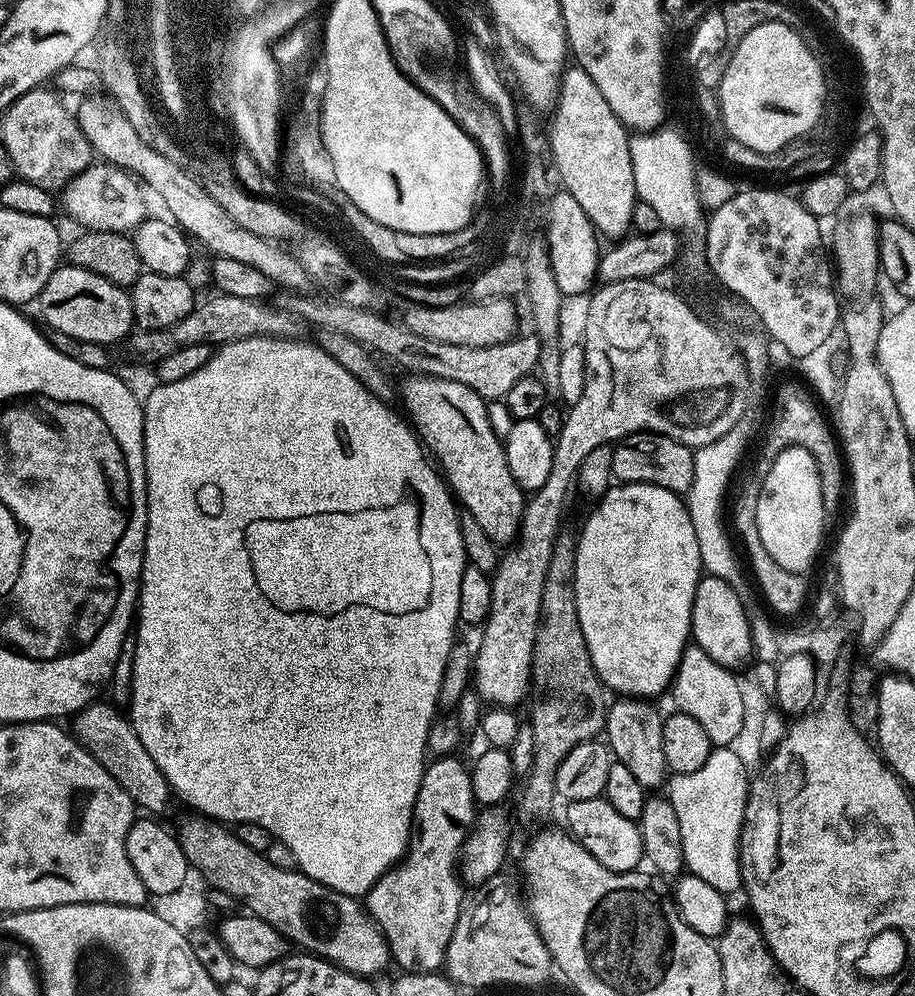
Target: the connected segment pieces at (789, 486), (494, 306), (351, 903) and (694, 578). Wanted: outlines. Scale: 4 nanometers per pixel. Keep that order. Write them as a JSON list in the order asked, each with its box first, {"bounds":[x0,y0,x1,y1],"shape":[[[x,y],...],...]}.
[{"bounds":[758,448,824,573],"shape":[[[784,448],[774,458],[758,494],[758,538],[784,570],[807,573],[824,540],[824,499],[820,471],[805,448]]]},{"bounds":[403,300,517,346],"shape":[[[478,300],[461,302],[441,308],[409,303],[404,312],[403,327],[418,338],[430,338],[434,342],[450,342],[450,346],[490,346],[501,344],[517,335],[516,308],[512,300]]]},{"bounds":[178,814,390,978],"shape":[[[200,814],[188,815],[192,816],[186,817],[181,822],[178,839],[189,865],[202,872],[202,881],[205,885],[213,884],[218,891],[233,896],[240,904],[245,904],[248,907],[245,909],[251,915],[262,918],[262,922],[274,926],[274,930],[283,934],[285,940],[295,947],[296,944],[300,947],[297,949],[329,960],[331,964],[336,964],[355,976],[376,978],[376,975],[390,964],[386,938],[380,933],[380,928],[372,921],[365,905],[357,897],[332,892],[326,886],[322,886],[322,882],[310,878],[305,872],[296,868],[282,870],[282,866],[274,866],[274,862],[270,862],[265,853],[250,850],[250,846],[238,842],[235,831],[229,830],[223,823]]]},{"bounds":[574,482,702,698],"shape":[[[623,482],[617,483],[608,489],[605,496],[600,497],[595,501],[592,513],[588,516],[588,521],[584,524],[584,529],[578,532],[578,539],[576,542],[576,565],[574,566],[574,594],[576,595],[576,605],[578,606],[578,622],[582,626],[582,638],[586,638],[586,650],[590,650],[590,662],[594,666],[594,670],[598,674],[600,681],[604,683],[605,689],[609,693],[619,694],[624,698],[656,698],[652,696],[660,696],[669,691],[672,680],[675,678],[678,670],[680,659],[683,656],[684,649],[690,644],[690,637],[692,635],[692,607],[694,606],[694,594],[696,587],[702,575],[700,567],[700,555],[698,554],[698,534],[694,534],[694,522],[690,522],[690,514],[688,513],[687,503],[677,493],[666,490],[662,486],[654,486],[653,484],[625,484]]]}]

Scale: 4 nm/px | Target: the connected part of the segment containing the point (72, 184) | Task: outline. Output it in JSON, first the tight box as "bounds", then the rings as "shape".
{"bounds":[62,162,146,233],"shape":[[[93,162],[78,173],[62,189],[64,212],[72,220],[77,220],[84,230],[94,232],[131,233],[146,218],[144,196],[137,177],[127,173],[115,164]]]}

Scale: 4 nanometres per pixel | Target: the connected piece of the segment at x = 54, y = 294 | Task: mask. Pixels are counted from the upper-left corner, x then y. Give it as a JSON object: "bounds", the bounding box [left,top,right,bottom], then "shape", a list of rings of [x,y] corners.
{"bounds":[39,262,136,346],"shape":[[[71,262],[57,266],[50,274],[40,291],[39,304],[40,316],[48,328],[70,334],[70,338],[82,338],[82,342],[113,346],[119,340],[120,343],[127,341],[136,323],[132,298],[125,289],[102,278],[102,274],[94,274]]]}

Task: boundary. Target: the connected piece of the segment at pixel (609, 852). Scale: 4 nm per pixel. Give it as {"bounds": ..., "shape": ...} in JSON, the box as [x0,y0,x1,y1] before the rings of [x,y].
{"bounds":[563,796,644,872],"shape":[[[595,796],[589,800],[573,800],[564,812],[563,827],[581,844],[602,866],[615,872],[635,872],[644,860],[644,847],[639,823],[623,814],[618,814],[614,806],[603,796]]]}

